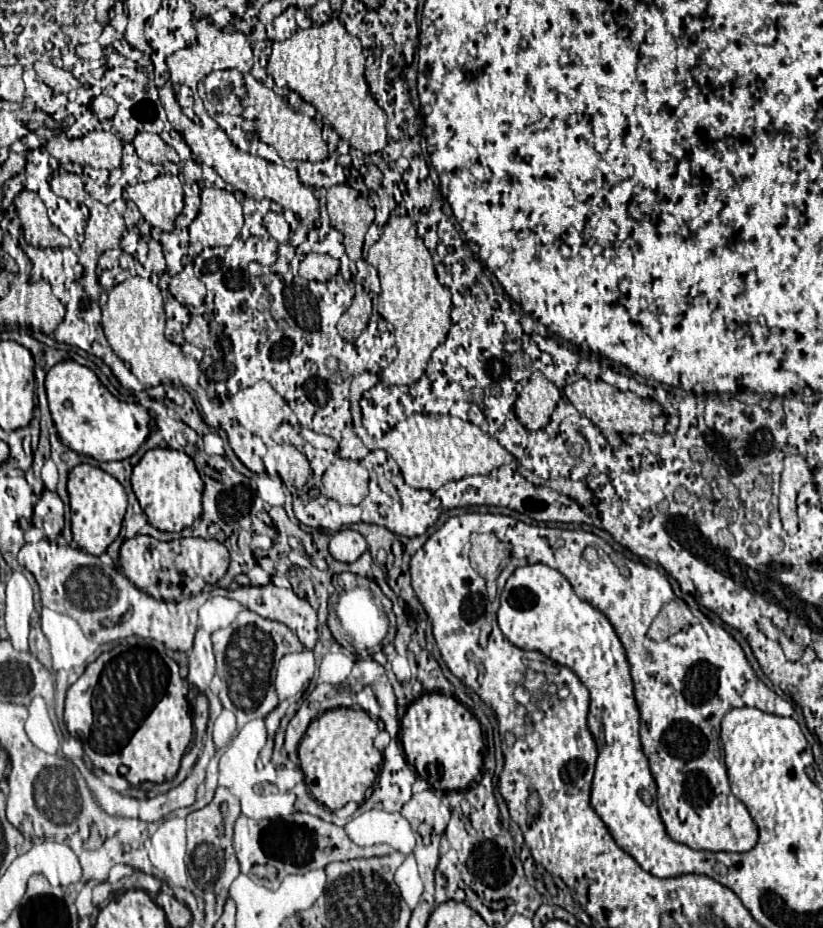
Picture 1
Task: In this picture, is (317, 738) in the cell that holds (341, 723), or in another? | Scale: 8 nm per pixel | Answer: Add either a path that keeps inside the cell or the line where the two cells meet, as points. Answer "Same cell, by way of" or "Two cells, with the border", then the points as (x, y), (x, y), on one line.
Same cell, by way of (330, 734)

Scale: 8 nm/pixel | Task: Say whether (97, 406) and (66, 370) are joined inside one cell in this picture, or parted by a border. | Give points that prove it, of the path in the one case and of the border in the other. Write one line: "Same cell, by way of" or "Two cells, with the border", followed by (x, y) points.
Same cell, by way of (88, 399), (85, 379)

